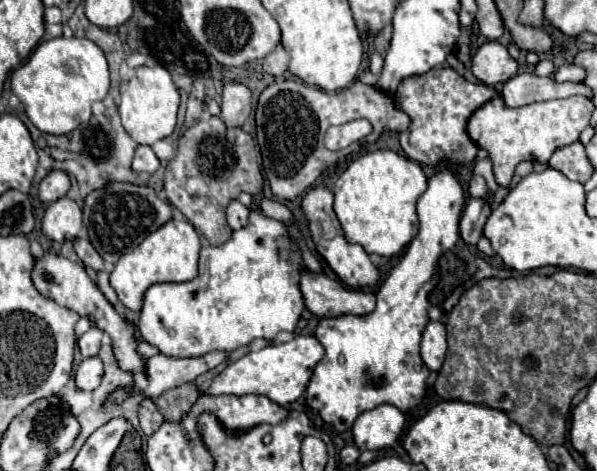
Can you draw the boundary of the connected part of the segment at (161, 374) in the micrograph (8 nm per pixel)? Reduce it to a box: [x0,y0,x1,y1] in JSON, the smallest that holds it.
[142,351,230,397]

